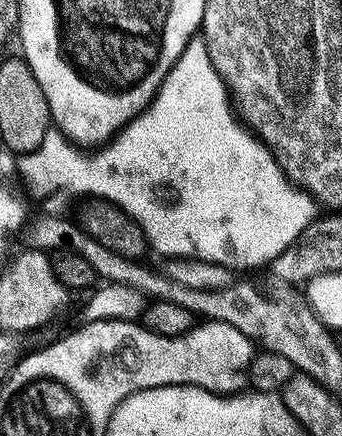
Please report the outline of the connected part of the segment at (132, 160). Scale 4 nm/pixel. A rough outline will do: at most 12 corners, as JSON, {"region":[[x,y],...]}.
{"region":[[200,37],[89,153],[54,129],[34,198],[112,204],[153,252],[267,268],[318,219]]}

